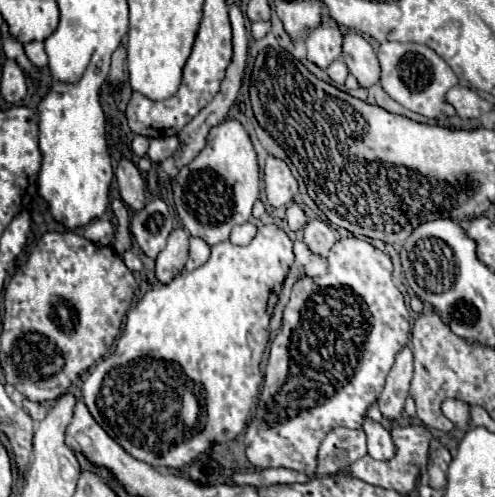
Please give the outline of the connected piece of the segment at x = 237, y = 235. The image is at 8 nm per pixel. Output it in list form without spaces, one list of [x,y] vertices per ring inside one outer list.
[[[247,222],[247,224],[241,224],[241,226],[235,226],[231,230],[231,242],[233,244],[239,244],[239,246],[247,246],[257,234],[257,226],[253,222]]]

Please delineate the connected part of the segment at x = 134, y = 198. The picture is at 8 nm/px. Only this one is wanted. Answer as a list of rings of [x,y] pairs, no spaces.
[[[123,158],[117,166],[117,184],[119,184],[119,192],[121,192],[121,198],[123,202],[133,208],[135,212],[143,210],[145,204],[147,204],[147,198],[145,198],[145,182],[137,170],[137,166]]]

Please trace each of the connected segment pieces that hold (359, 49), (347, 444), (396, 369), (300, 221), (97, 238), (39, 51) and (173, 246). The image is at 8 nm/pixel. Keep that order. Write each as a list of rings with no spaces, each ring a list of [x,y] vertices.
[[[357,32],[345,34],[343,60],[349,68],[349,72],[357,78],[359,86],[371,88],[373,84],[379,84],[381,68],[379,68],[377,52],[361,34],[357,34]]]
[[[333,428],[321,444],[317,476],[339,474],[365,454],[367,454],[365,432],[349,428]]]
[[[405,344],[397,356],[395,356],[395,364],[387,374],[387,382],[385,388],[379,396],[379,406],[385,418],[395,420],[401,416],[403,406],[405,406],[405,398],[409,394],[409,382],[413,378],[413,350],[409,344]]]
[[[289,202],[287,204],[287,212],[285,212],[285,218],[287,218],[287,224],[291,230],[303,230],[303,226],[307,224],[307,214],[305,210],[297,204],[297,202]]]
[[[93,220],[87,228],[85,228],[85,238],[95,242],[95,244],[111,244],[115,236],[115,228],[109,220]]]
[[[31,42],[31,44],[25,44],[25,52],[29,56],[29,60],[39,66],[39,68],[47,68],[49,66],[49,58],[47,58],[47,52],[45,52],[45,46],[41,42]]]
[[[175,228],[167,240],[165,250],[157,256],[155,274],[159,282],[171,282],[177,274],[183,272],[189,256],[189,232],[185,228]]]

